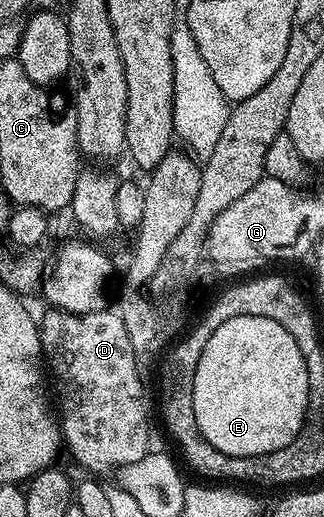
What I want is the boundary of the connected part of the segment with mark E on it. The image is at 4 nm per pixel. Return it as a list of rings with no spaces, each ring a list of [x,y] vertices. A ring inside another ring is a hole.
[[[227,319],[208,340],[195,371],[194,409],[207,443],[227,456],[259,456],[296,439],[308,408],[307,367],[295,339],[273,319]]]

